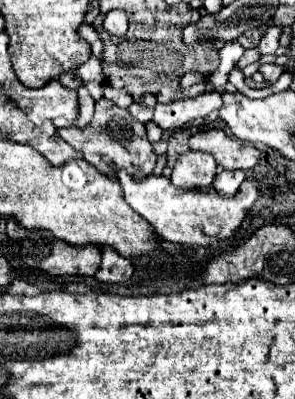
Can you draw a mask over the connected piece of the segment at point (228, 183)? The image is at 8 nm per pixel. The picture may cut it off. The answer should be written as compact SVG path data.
M219 169L217 177L215 177L215 191L223 197L231 197L239 191L241 183L247 179L247 175L243 171L227 171L227 169Z

